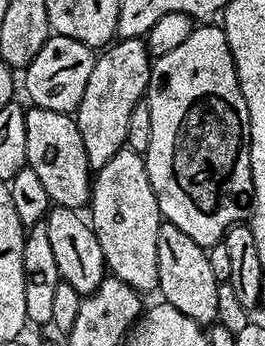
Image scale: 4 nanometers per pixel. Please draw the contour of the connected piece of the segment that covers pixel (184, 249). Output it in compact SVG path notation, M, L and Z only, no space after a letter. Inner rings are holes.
M161 221L158 228L158 280L159 293L164 293L161 294L163 301L178 308L178 312L201 324L215 320L220 310L221 287L210 268L208 250L190 240L186 232L181 232L179 228L174 228L174 224L165 221Z

